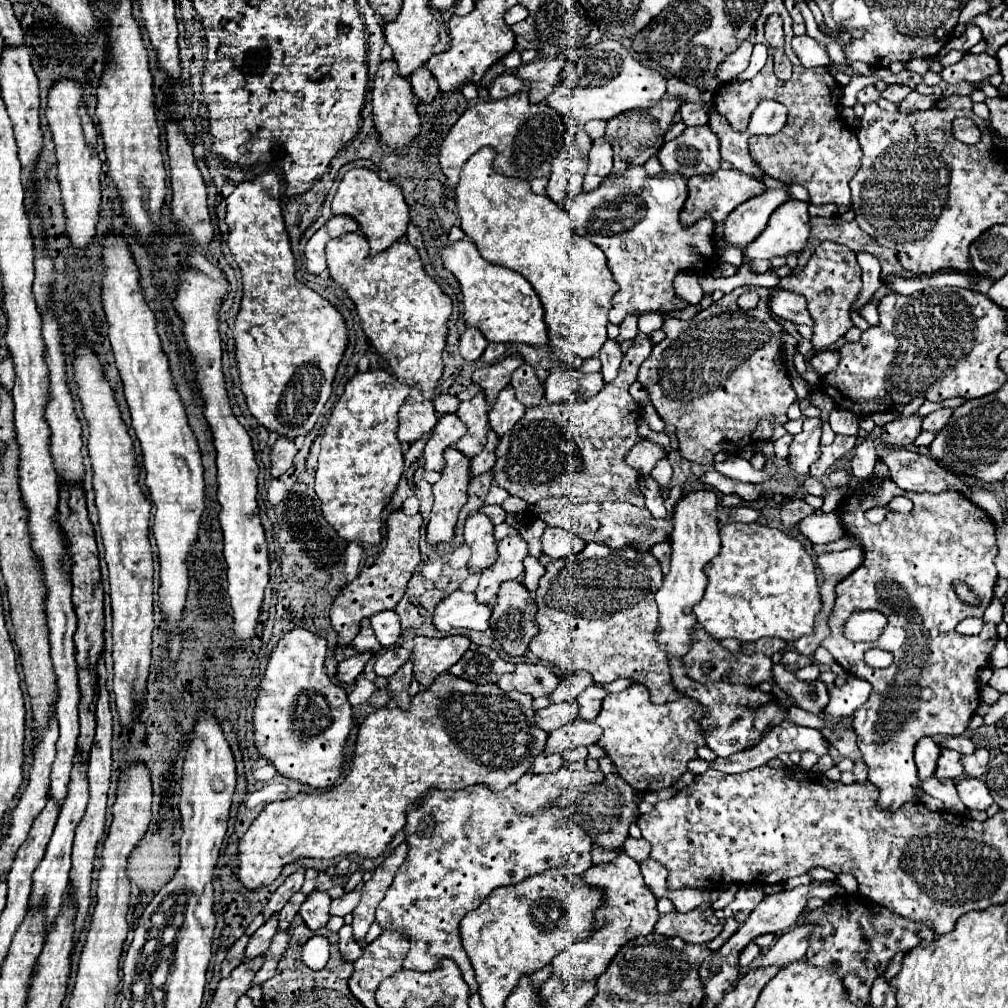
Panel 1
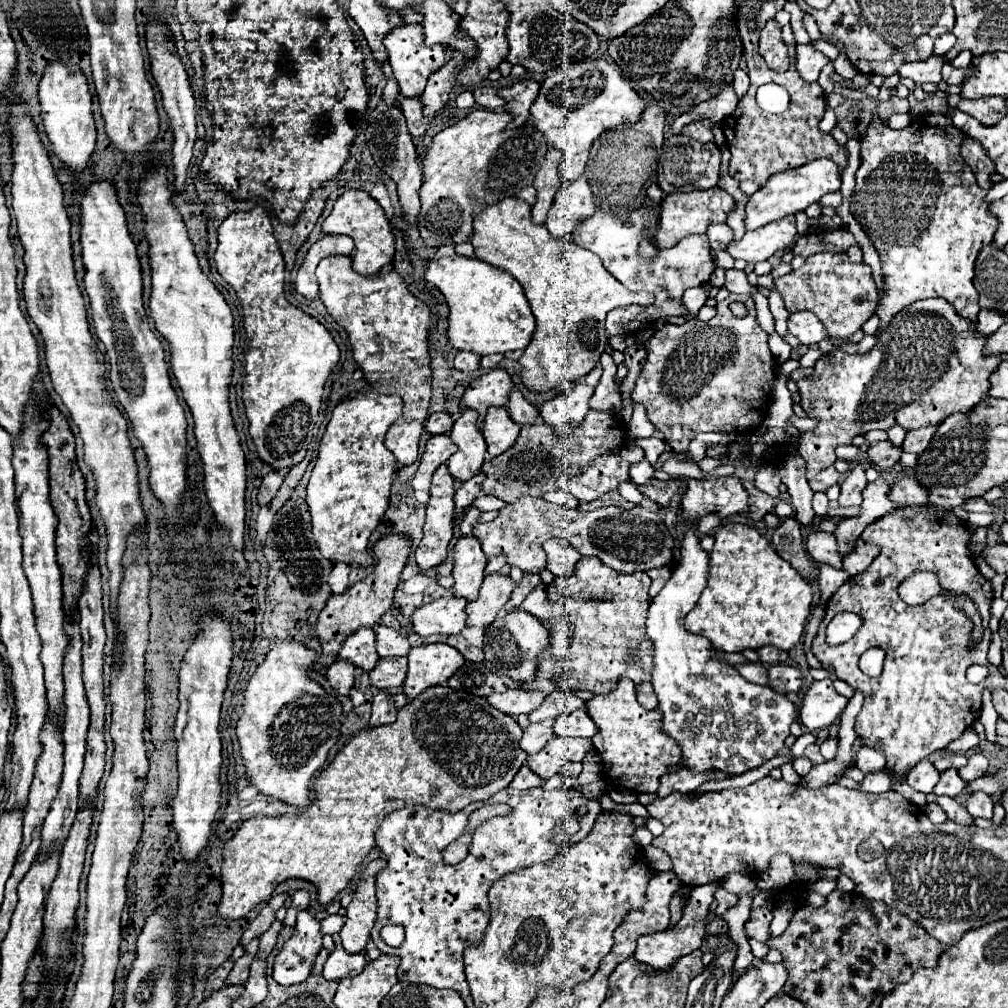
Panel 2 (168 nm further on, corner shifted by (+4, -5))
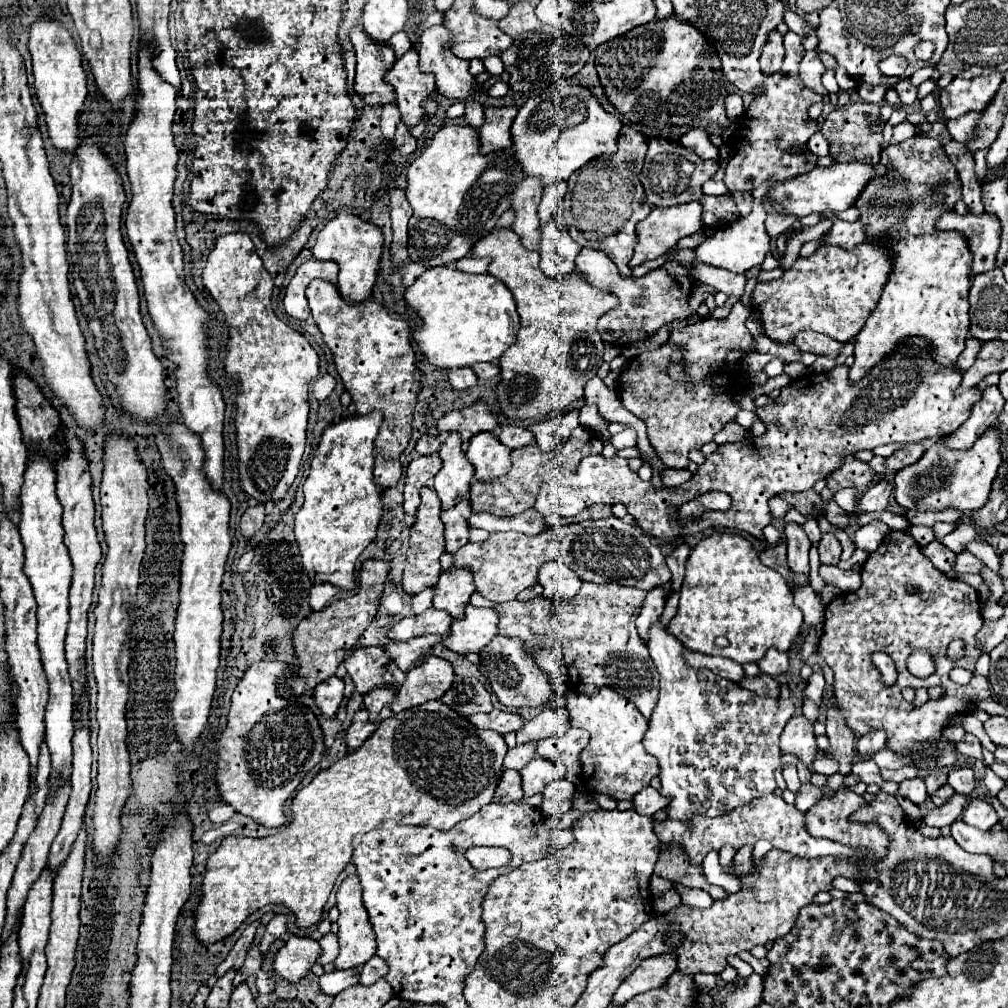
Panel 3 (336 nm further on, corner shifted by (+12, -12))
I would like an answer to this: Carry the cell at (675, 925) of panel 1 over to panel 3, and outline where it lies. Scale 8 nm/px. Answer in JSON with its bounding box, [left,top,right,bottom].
[613,954,677,1004]

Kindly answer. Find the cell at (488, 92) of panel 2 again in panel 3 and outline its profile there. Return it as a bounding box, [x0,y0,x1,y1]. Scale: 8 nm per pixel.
[465,98,485,128]

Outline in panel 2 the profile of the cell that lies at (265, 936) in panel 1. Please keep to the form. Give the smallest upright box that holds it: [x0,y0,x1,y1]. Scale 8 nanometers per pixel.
[227,939,259,985]

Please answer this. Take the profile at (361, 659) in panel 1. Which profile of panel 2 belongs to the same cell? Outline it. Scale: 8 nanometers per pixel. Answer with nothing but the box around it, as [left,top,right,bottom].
[325,659,355,695]

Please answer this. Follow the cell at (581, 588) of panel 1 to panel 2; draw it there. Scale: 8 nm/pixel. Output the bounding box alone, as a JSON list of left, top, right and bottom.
[539,557,657,709]

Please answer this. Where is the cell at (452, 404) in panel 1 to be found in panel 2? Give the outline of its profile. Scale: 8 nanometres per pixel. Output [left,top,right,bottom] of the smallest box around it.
[425,413,453,435]

